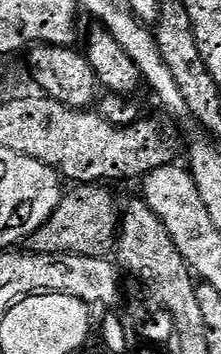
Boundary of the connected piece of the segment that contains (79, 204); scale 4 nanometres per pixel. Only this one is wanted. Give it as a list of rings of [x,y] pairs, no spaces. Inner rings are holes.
[[[84,182],[67,189],[62,202],[40,228],[26,239],[24,246],[32,254],[75,254],[93,258],[110,258],[117,251],[120,233],[120,206],[114,203],[111,187]]]

